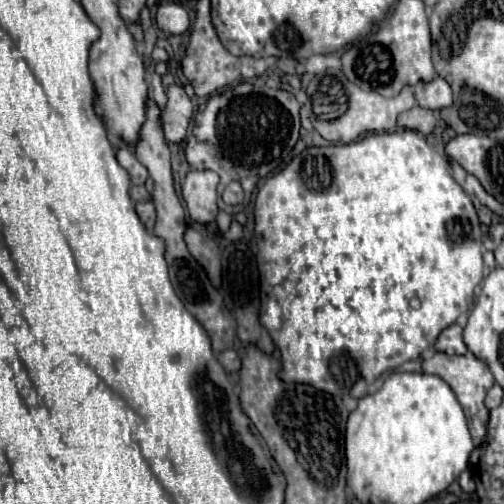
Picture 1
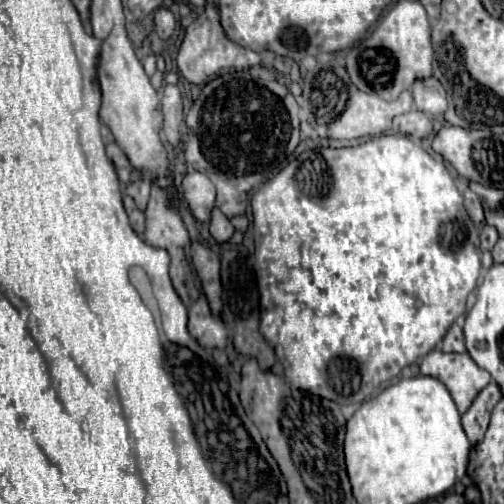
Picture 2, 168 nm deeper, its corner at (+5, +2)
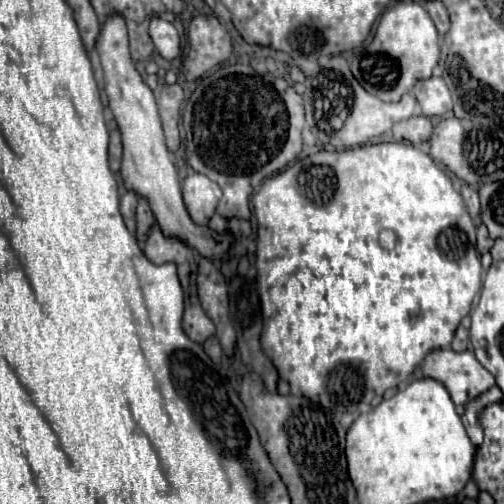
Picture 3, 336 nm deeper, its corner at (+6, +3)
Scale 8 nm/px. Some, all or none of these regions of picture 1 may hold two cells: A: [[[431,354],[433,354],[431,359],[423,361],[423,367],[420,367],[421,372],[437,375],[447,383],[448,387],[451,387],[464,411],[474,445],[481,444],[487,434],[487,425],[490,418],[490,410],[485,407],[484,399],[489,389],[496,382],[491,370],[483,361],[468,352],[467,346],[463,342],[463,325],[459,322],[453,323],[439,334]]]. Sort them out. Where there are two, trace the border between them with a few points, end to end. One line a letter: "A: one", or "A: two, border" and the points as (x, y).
A: two, border (433, 351), (438, 350), (452, 355), (467, 352)

